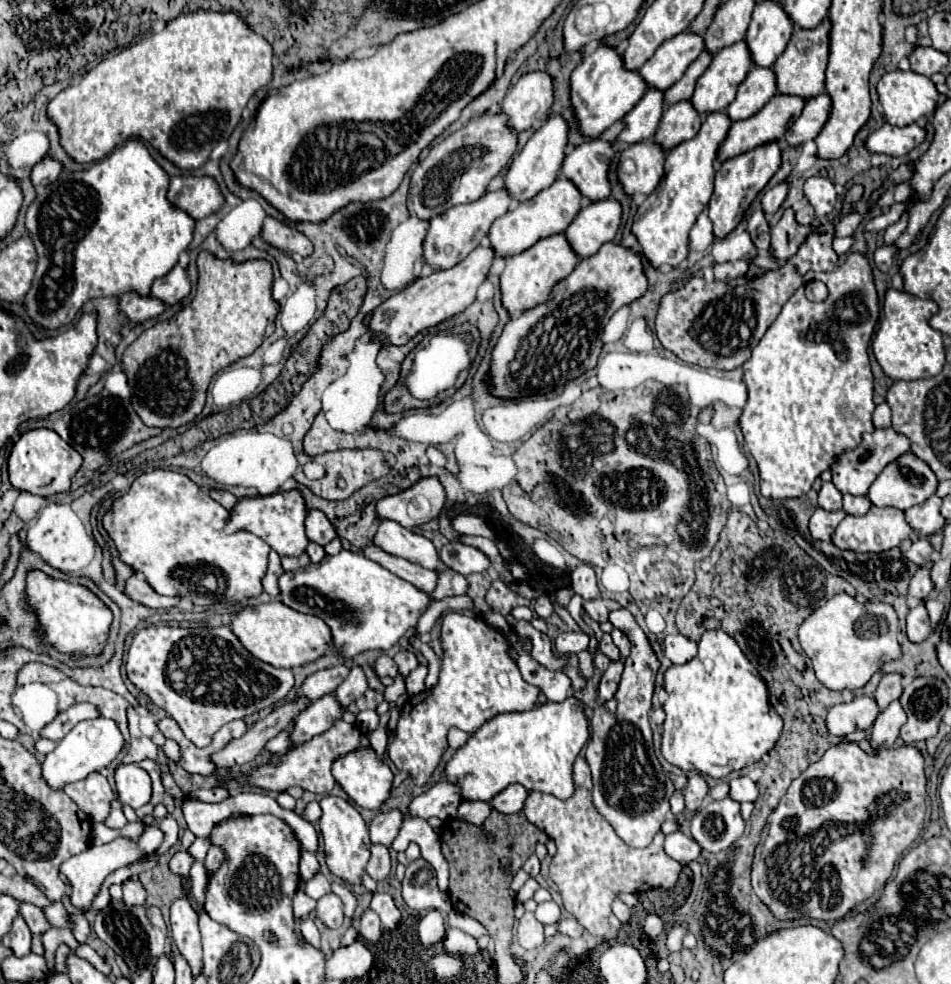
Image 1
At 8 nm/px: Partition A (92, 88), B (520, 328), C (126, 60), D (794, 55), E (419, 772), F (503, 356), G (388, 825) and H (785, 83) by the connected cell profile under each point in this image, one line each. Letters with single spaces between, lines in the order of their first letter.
A C
B F
D H
E
G

